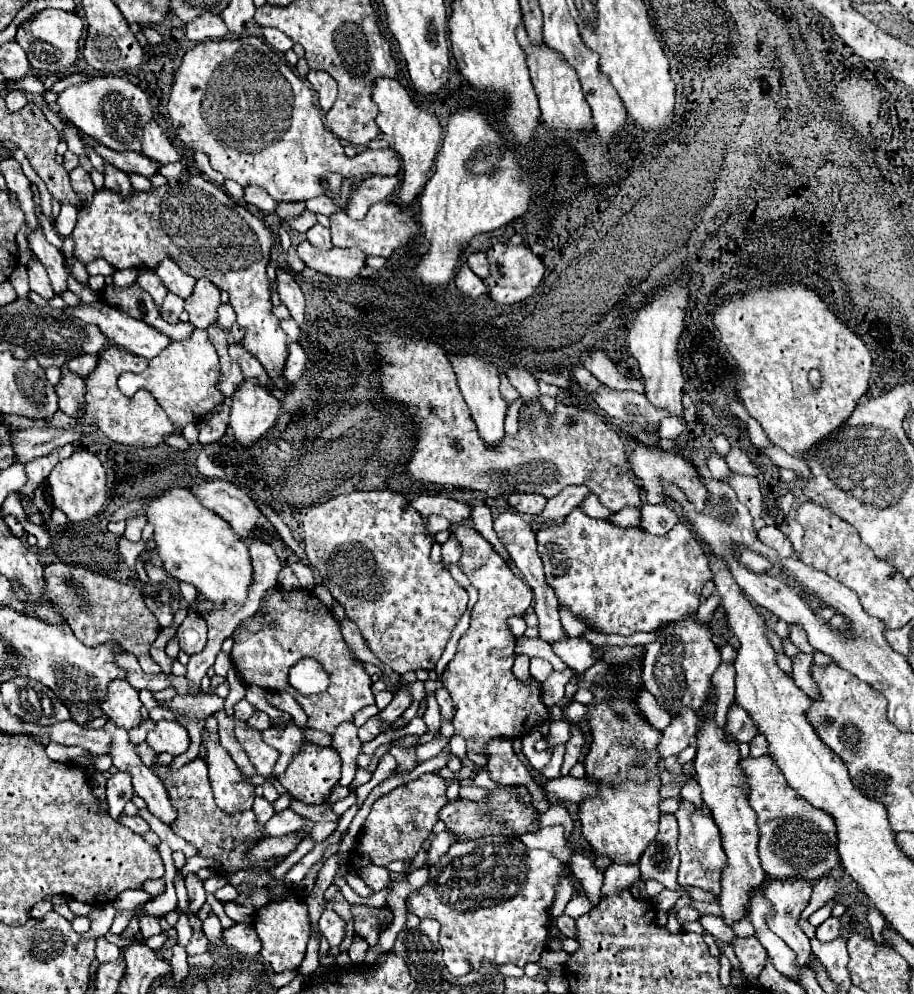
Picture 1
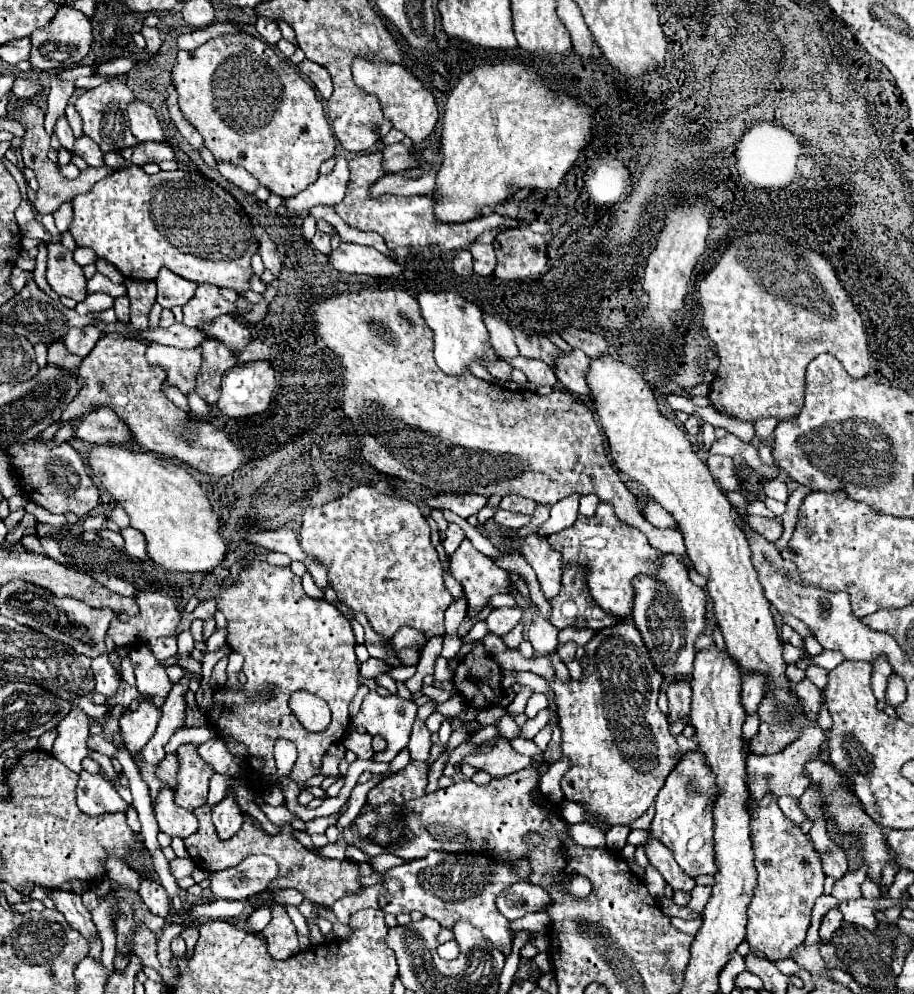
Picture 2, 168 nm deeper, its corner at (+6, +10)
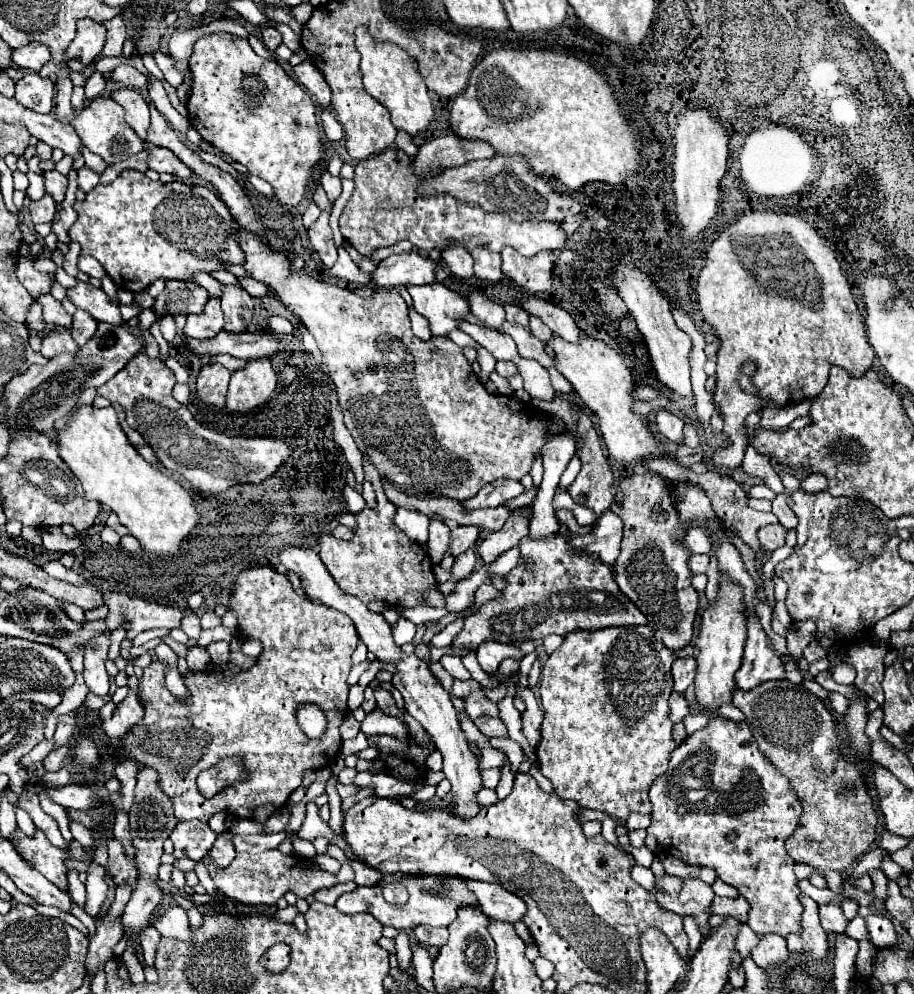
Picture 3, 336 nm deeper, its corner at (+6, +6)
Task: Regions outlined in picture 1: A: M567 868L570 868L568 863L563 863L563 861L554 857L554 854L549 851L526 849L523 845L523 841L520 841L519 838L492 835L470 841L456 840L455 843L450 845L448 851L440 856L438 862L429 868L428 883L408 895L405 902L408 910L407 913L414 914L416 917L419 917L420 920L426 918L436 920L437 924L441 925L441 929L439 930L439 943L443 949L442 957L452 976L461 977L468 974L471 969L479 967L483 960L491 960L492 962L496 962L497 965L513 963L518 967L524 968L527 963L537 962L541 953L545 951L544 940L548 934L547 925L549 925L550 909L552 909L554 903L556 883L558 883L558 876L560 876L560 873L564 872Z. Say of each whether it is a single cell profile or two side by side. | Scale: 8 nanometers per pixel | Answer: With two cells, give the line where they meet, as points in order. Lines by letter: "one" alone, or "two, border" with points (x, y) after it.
A: one

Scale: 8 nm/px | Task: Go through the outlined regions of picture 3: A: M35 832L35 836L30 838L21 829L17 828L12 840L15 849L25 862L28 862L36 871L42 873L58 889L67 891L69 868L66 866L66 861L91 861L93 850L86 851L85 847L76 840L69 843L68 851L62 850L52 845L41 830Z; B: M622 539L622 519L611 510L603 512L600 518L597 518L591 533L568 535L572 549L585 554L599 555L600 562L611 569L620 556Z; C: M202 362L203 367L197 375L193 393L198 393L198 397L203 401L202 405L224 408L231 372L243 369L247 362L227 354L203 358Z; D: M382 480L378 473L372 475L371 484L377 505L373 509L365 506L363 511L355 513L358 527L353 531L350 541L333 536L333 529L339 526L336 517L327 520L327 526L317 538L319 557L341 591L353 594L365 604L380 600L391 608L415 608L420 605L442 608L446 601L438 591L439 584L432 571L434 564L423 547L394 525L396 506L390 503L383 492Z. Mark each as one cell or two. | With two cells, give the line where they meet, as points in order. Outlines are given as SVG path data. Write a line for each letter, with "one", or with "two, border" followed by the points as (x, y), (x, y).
A: one
B: one
C: two, border (203, 365), (207, 363), (221, 364), (230, 372)
D: one

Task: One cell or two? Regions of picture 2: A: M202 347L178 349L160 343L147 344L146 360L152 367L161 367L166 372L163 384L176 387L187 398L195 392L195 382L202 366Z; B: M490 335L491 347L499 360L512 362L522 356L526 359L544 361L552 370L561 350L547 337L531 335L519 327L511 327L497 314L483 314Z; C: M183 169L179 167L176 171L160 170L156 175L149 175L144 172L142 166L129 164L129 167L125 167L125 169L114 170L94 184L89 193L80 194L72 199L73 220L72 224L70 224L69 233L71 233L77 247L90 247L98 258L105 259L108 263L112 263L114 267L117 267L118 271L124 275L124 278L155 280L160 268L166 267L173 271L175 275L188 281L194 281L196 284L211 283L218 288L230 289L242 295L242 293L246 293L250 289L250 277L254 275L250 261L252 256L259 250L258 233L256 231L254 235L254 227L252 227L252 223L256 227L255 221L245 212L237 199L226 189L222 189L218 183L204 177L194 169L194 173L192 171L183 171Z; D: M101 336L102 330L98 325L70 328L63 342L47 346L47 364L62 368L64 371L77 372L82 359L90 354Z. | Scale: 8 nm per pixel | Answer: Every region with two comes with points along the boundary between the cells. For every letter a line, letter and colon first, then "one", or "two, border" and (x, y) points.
A: one
B: two, border (512, 327), (514, 341), (519, 355)
C: one
D: two, border (63, 341), (64, 346), (81, 359)

